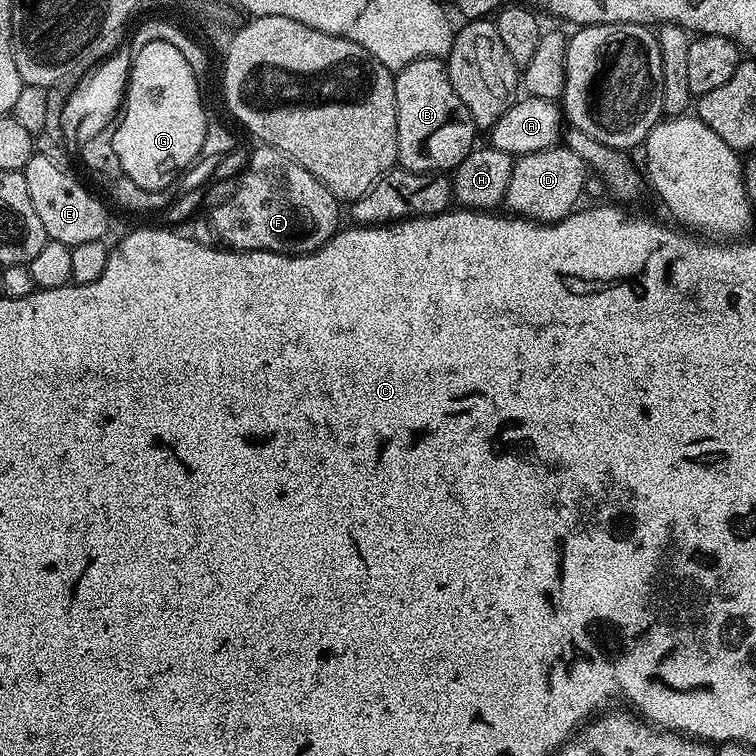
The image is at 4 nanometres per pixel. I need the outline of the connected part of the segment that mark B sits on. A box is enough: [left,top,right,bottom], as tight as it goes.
[394,56,478,173]

